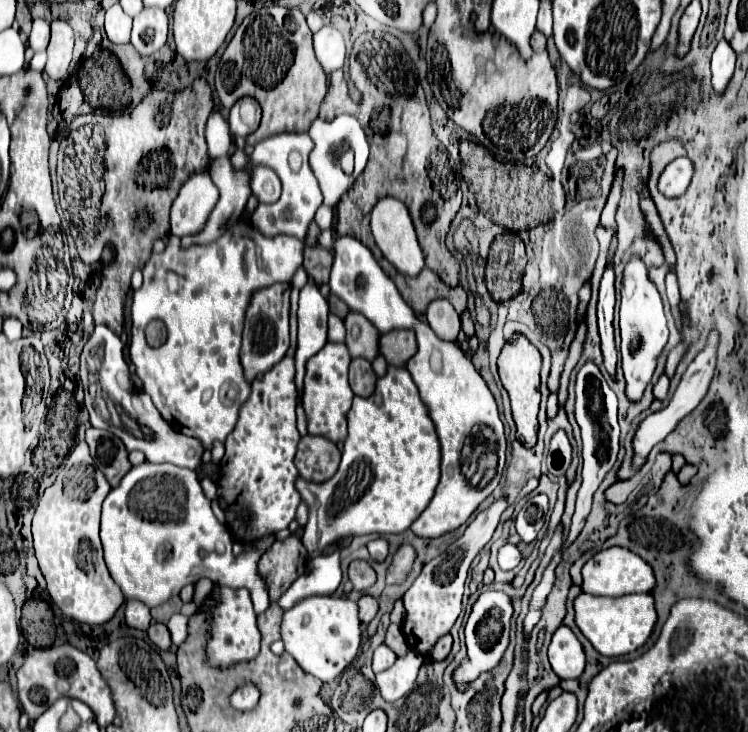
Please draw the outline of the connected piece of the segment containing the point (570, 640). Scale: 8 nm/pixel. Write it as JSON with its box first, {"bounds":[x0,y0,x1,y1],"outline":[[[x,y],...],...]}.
{"bounds":[548,626,586,678],"outline":[[[560,626],[552,634],[552,642],[548,646],[548,658],[552,670],[558,678],[578,678],[586,666],[586,656],[582,644],[572,634],[568,626]]]}

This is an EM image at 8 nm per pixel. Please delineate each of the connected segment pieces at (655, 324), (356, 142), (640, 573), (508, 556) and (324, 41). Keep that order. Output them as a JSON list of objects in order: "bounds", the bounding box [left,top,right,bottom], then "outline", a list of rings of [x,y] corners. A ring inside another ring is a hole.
[{"bounds":[620,256,668,402],"outline":[[[632,256],[624,268],[620,296],[622,296],[622,302],[620,302],[622,370],[626,378],[626,394],[632,402],[636,402],[642,398],[642,392],[654,374],[656,358],[660,356],[662,348],[668,342],[668,328],[666,328],[664,310],[662,310],[662,298],[648,276],[646,264],[638,256]]]},{"bounds":[308,114,368,206],"outline":[[[342,114],[342,116],[334,118],[332,122],[324,122],[324,120],[316,118],[312,122],[308,134],[310,134],[310,138],[316,144],[312,154],[310,154],[310,168],[312,168],[314,176],[318,178],[318,182],[320,182],[320,188],[322,188],[322,194],[324,194],[324,204],[336,206],[340,196],[352,186],[356,176],[366,166],[366,160],[368,160],[368,142],[366,142],[364,130],[362,130],[360,122],[356,120],[356,116]],[[346,156],[350,156],[352,168],[344,166],[344,162],[348,160]]]},{"bounds":[582,546,654,596],"outline":[[[619,546],[602,550],[598,554],[594,554],[582,568],[582,592],[592,594],[592,596],[626,596],[626,594],[636,594],[636,592],[650,592],[654,586],[654,574],[652,568],[638,558],[636,554],[632,554],[630,550],[624,550]],[[600,560],[606,562],[606,566],[600,566]]]},{"bounds":[498,544,522,570],"outline":[[[504,544],[498,552],[498,564],[502,570],[514,570],[520,564],[522,556],[514,544]]]},{"bounds":[314,26,346,74],"outline":[[[330,26],[320,28],[314,34],[314,52],[316,52],[316,58],[322,64],[326,74],[342,68],[344,56],[346,56],[342,34],[336,28],[330,28]]]}]

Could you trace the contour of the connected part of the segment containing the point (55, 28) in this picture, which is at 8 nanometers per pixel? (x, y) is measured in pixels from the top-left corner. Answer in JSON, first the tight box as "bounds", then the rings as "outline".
{"bounds":[44,20,74,80],"outline":[[[54,20],[50,28],[52,28],[52,38],[48,44],[48,62],[44,70],[52,80],[60,80],[64,78],[68,64],[72,60],[74,34],[72,34],[70,24],[64,20]]]}

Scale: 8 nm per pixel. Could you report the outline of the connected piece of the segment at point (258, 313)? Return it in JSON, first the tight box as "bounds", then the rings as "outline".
{"bounds":[240,284,290,382],"outline":[[[276,284],[264,290],[258,290],[252,296],[252,302],[246,310],[246,324],[244,324],[244,336],[242,336],[242,352],[240,360],[244,366],[244,374],[252,382],[258,374],[268,372],[274,364],[278,364],[288,346],[290,346],[290,336],[288,336],[288,310],[290,310],[290,286]]]}

